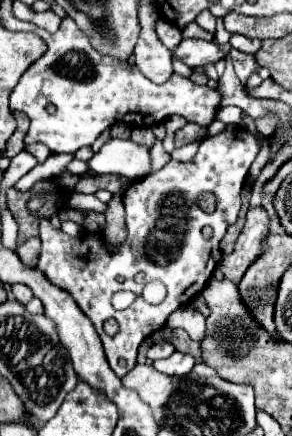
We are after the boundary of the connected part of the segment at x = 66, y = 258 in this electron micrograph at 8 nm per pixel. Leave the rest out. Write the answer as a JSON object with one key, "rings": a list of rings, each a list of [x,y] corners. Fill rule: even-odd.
{"rings":[[[234,127],[234,129],[224,129],[218,135],[206,137],[200,143],[198,153],[194,155],[194,159],[180,163],[180,161],[170,161],[162,171],[148,175],[144,179],[134,181],[126,193],[122,195],[124,207],[126,207],[126,225],[128,225],[128,239],[126,243],[118,249],[116,255],[112,255],[104,243],[104,237],[100,233],[88,233],[82,239],[72,239],[66,233],[58,231],[52,227],[52,223],[48,219],[42,219],[40,223],[40,239],[42,239],[42,253],[40,253],[40,261],[38,261],[38,269],[44,271],[44,275],[48,277],[50,283],[54,283],[56,287],[68,291],[74,301],[78,303],[78,307],[84,311],[84,315],[92,321],[92,325],[96,327],[102,347],[104,347],[104,355],[106,361],[110,365],[110,369],[116,373],[116,377],[124,377],[128,371],[132,371],[132,367],[136,365],[136,351],[140,347],[140,343],[150,337],[154,331],[160,331],[166,325],[166,319],[172,311],[176,311],[178,307],[186,305],[192,297],[196,297],[206,283],[210,281],[214,269],[216,269],[216,261],[220,261],[220,239],[224,237],[226,229],[236,223],[238,211],[240,211],[240,191],[244,187],[244,179],[248,175],[248,169],[252,165],[252,161],[256,159],[260,151],[260,139],[254,137],[250,131],[242,129],[242,127]],[[212,191],[218,199],[218,207],[214,213],[204,213],[198,207],[198,195]],[[204,227],[212,227],[212,237],[206,239],[202,235]],[[150,281],[160,281],[166,287],[166,297],[162,303],[158,305],[150,305],[144,301],[142,297],[142,289],[146,283]],[[128,289],[136,295],[134,303],[128,309],[116,311],[112,307],[112,297],[114,293]],[[106,319],[116,319],[118,321],[118,333],[114,337],[106,335],[102,325]]]}

